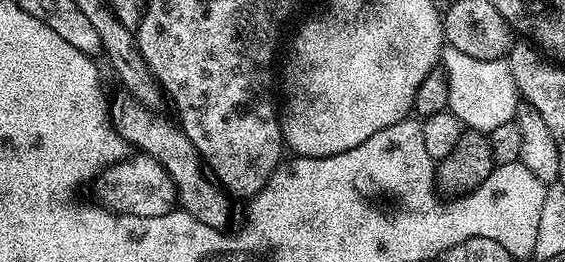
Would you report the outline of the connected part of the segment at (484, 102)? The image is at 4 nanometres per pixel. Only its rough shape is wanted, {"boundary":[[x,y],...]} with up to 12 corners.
{"boundary":[[447,45],[448,110],[489,134],[521,96],[506,58]]}

